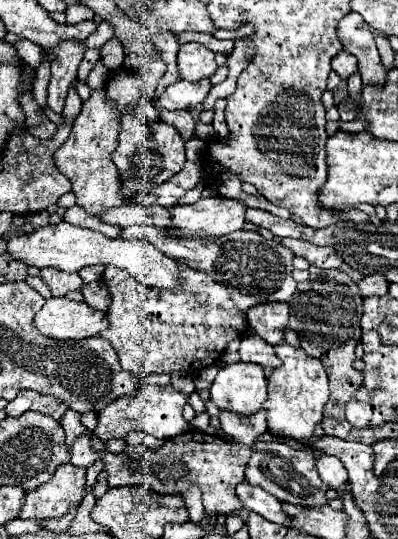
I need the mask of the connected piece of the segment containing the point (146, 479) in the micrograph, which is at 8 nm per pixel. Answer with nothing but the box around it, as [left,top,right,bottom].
[70,431,250,515]

